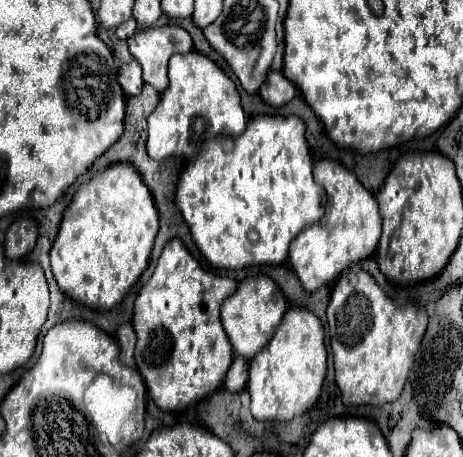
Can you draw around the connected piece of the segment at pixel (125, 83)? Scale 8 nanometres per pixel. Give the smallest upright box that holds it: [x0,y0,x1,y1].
[118,60,144,96]

